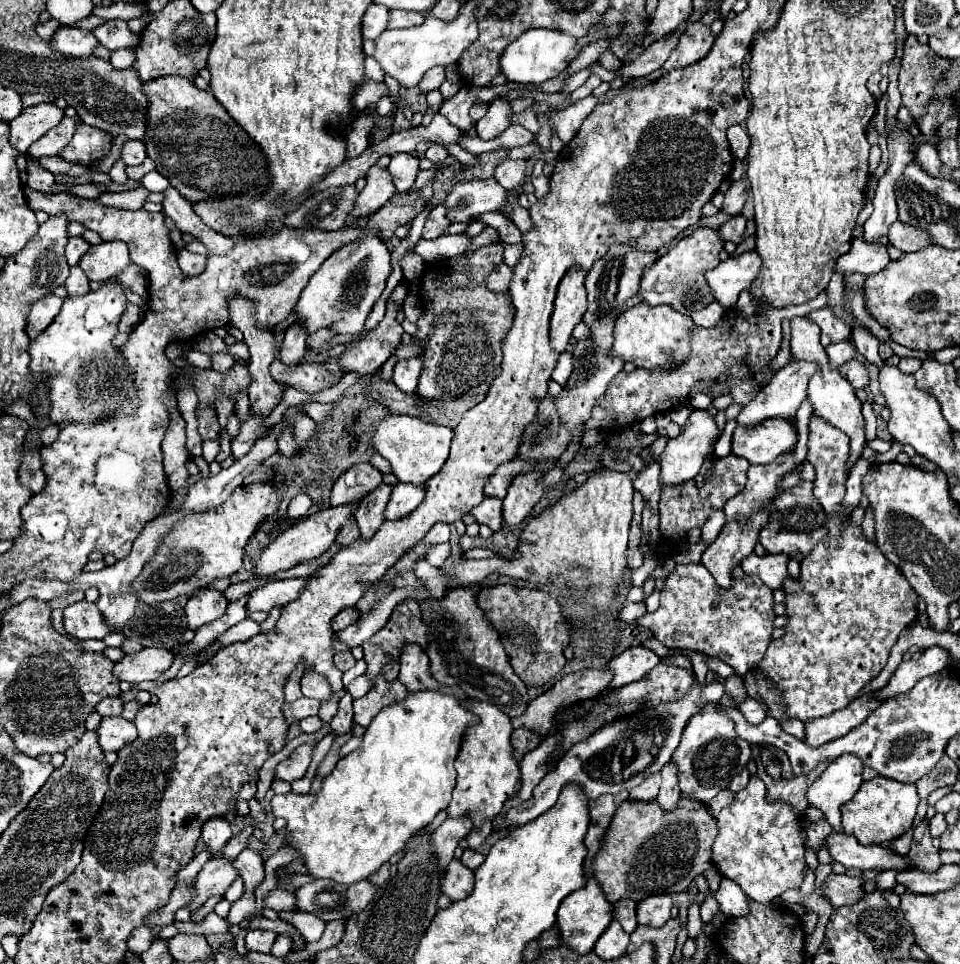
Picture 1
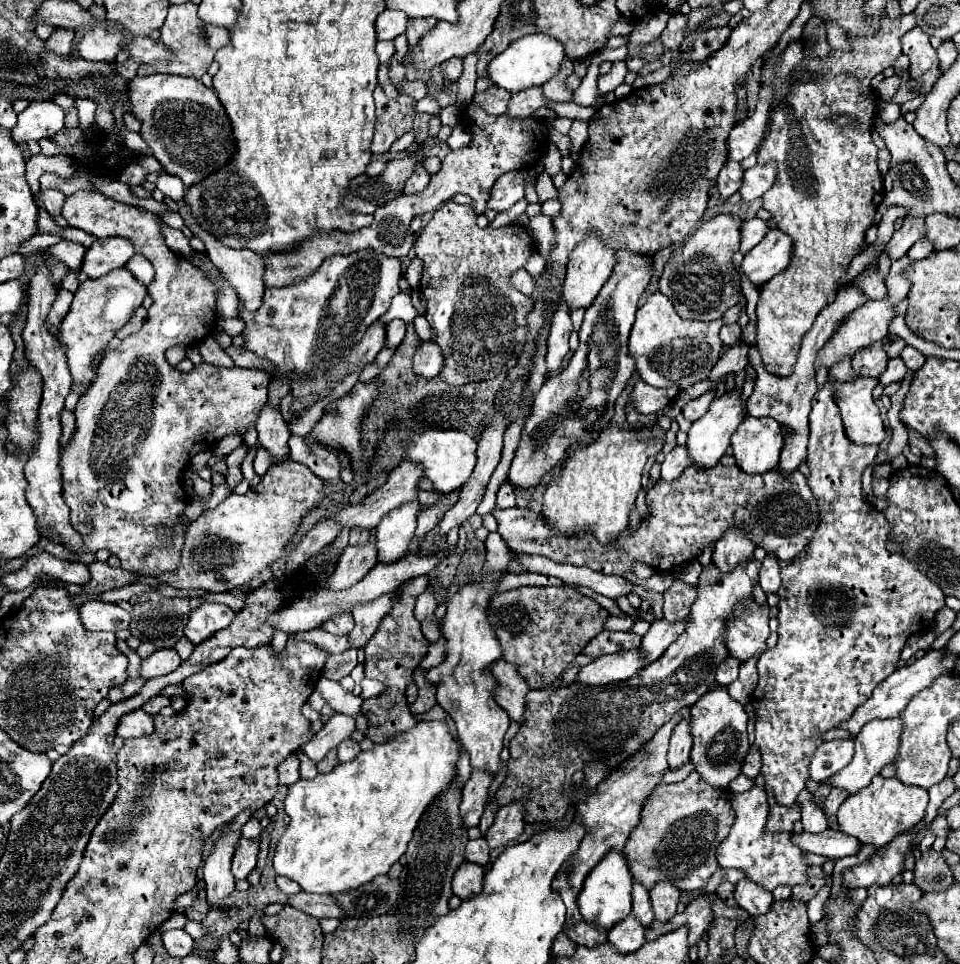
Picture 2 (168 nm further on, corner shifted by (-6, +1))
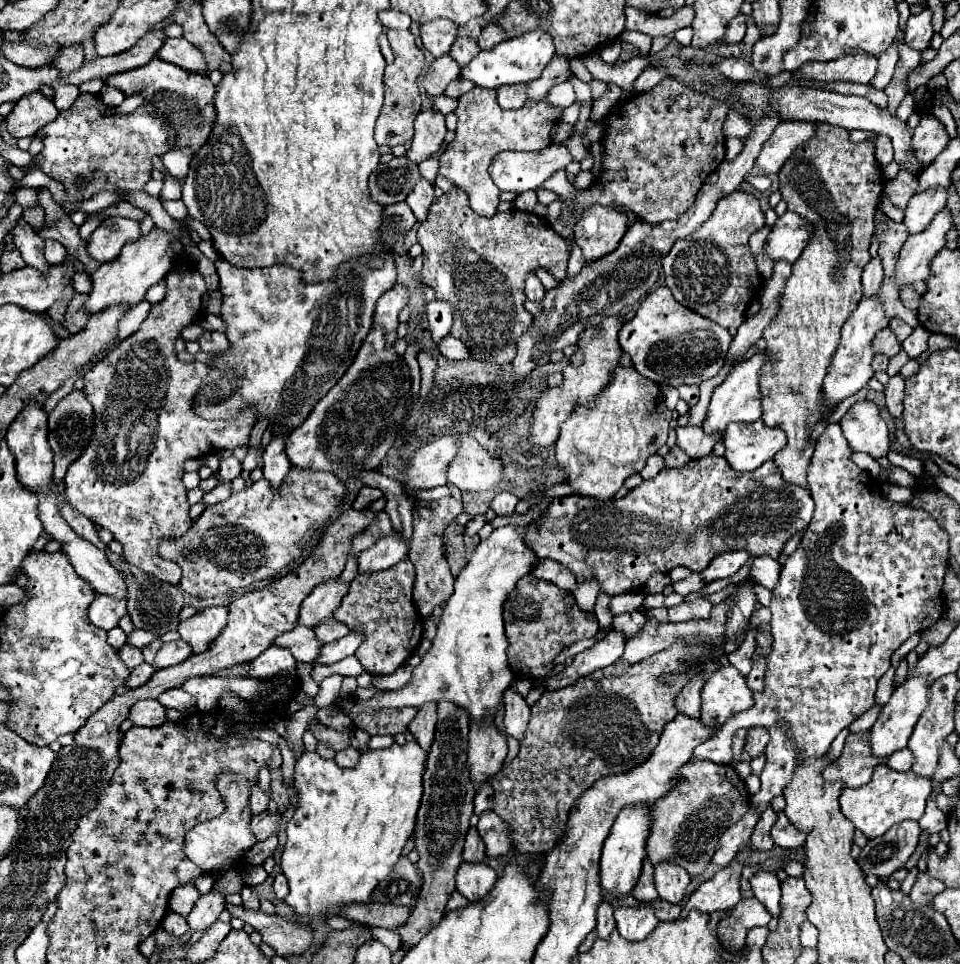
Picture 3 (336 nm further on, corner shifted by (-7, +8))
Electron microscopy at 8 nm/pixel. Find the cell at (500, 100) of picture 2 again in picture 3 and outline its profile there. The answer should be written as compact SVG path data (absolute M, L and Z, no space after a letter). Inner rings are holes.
M502 86L498 88L498 104L500 108L522 108L524 102L528 100L526 96L526 86Z

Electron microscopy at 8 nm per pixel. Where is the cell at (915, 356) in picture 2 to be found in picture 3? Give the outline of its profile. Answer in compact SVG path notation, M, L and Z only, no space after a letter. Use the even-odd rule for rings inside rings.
M922 326L914 328L914 332L902 342L904 352L906 352L910 358L918 358L922 352L928 350L928 336L930 336L930 332L928 332L926 328L922 328Z

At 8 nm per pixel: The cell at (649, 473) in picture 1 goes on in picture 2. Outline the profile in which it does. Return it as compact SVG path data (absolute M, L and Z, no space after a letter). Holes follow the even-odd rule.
M675 447L671 453L665 455L665 461L661 463L661 479L673 481L677 479L685 467L689 467L689 455L685 447Z

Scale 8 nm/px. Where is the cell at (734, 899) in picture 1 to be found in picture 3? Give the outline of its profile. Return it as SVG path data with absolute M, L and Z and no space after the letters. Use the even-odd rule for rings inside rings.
M760 870L750 878L750 886L754 890L754 896L766 906L766 910L772 916L780 914L780 880L776 872Z

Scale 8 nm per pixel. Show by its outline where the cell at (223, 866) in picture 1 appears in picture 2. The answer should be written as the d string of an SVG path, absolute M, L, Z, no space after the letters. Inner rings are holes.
M249 839L239 841L239 847L233 855L233 865L231 865L235 879L247 879L251 869L257 865L257 853L259 853L257 841L249 841Z

